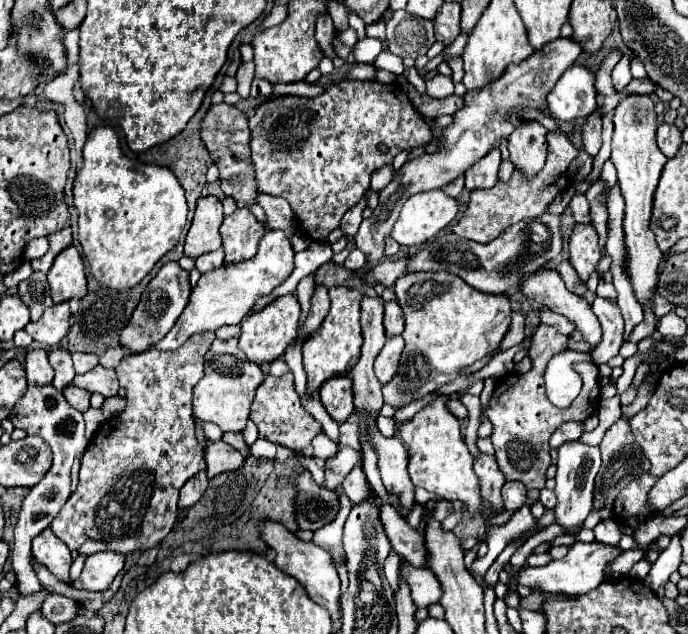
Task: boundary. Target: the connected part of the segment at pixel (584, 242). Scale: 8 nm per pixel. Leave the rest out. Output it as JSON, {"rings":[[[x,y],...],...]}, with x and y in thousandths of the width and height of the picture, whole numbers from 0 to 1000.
{"rings":[[[837,352],[826,390],[828,390],[828,415],[834,418],[846,443],[852,443],[855,434],[863,427],[866,415],[872,412],[872,386],[866,361],[860,355]]]}

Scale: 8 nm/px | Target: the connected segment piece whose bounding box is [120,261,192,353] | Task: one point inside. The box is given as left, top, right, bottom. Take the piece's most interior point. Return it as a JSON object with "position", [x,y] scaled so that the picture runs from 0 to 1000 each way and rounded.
{"position":[235,476]}

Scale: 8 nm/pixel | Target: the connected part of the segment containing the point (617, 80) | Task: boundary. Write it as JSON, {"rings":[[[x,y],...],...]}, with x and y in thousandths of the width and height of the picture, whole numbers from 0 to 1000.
{"rings":[[[910,87],[910,90],[904,90],[898,96],[898,103],[890,112],[890,131],[892,131],[892,140],[895,144],[904,144],[919,128],[919,115],[916,115],[916,106],[913,103],[916,103],[916,90]]]}

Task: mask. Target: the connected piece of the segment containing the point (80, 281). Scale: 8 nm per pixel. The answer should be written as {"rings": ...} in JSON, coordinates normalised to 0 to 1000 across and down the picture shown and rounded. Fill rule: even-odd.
{"rings":[[[108,386],[87,396],[70,427],[70,450],[78,478],[125,465],[125,431],[116,399]]]}

